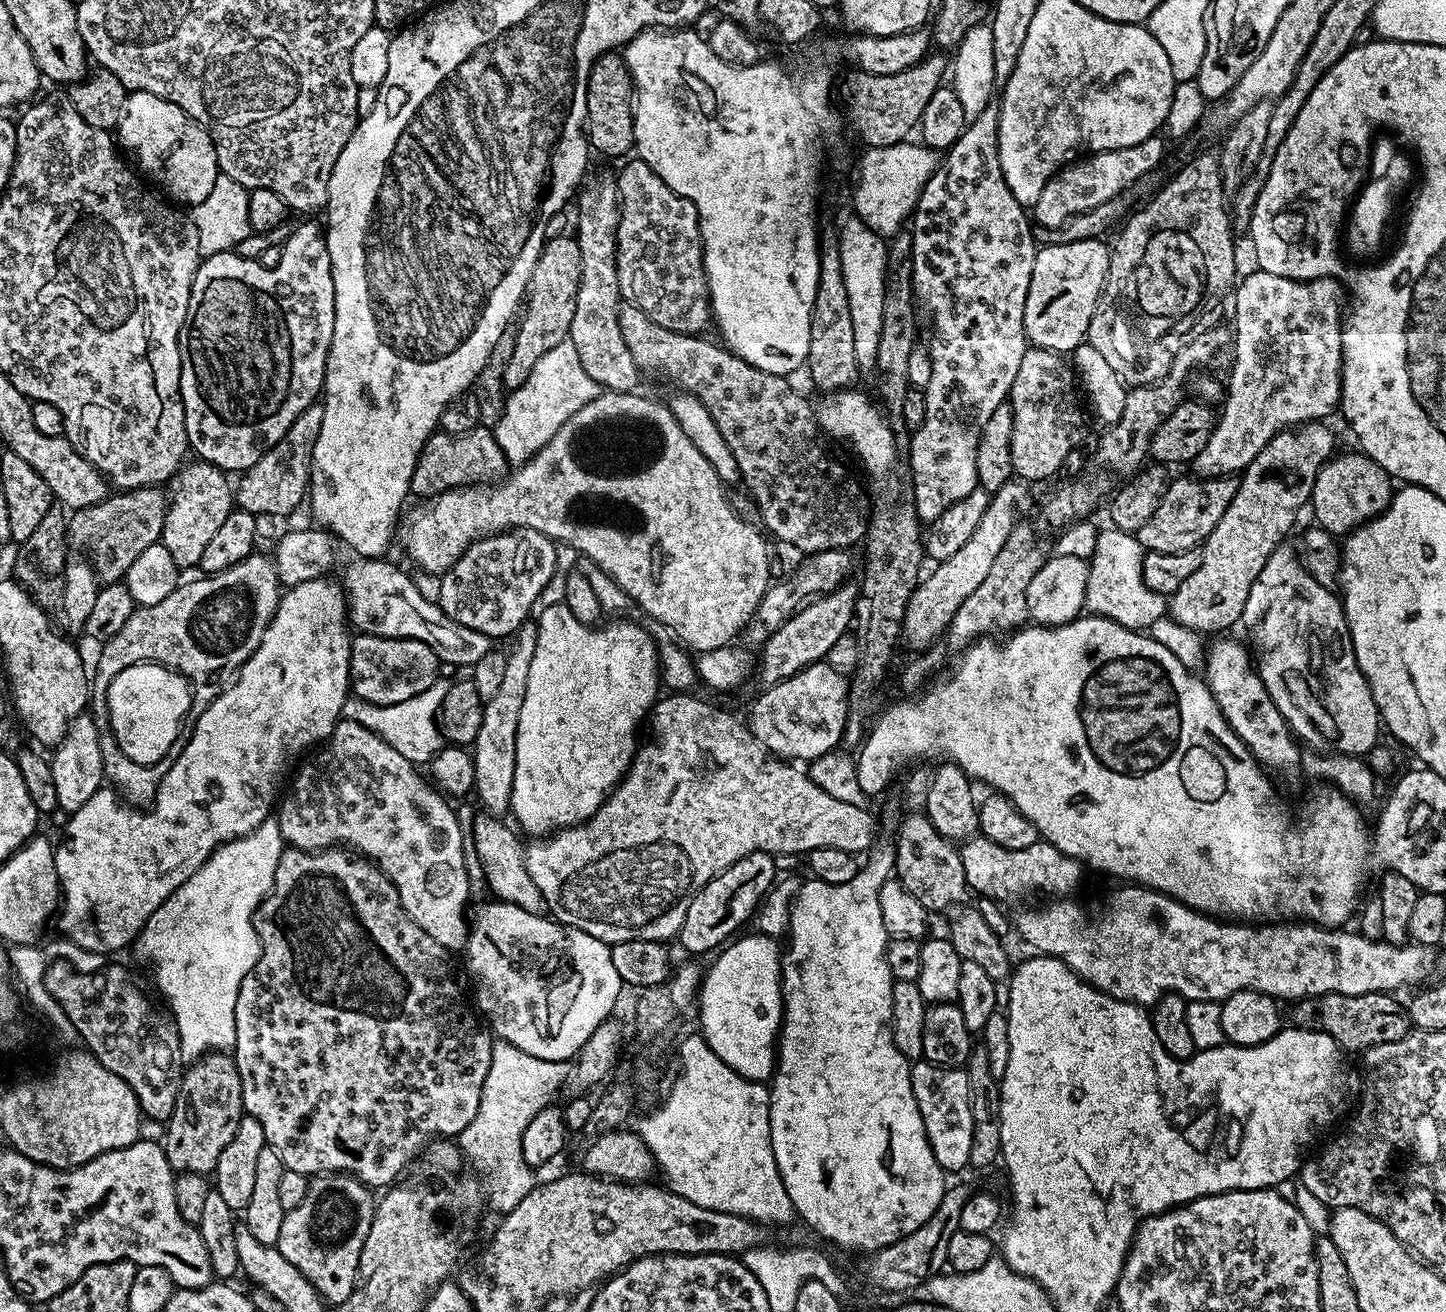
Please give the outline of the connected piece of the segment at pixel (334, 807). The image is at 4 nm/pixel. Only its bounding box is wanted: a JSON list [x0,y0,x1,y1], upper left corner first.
[275,719,470,950]

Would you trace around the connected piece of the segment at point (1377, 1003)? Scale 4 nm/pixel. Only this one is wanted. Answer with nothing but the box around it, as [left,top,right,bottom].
[1292,992,1410,1053]

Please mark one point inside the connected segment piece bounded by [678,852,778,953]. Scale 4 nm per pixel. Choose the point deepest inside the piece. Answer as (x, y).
(722, 906)

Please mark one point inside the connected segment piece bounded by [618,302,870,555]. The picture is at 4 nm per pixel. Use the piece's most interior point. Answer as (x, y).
(804, 500)

